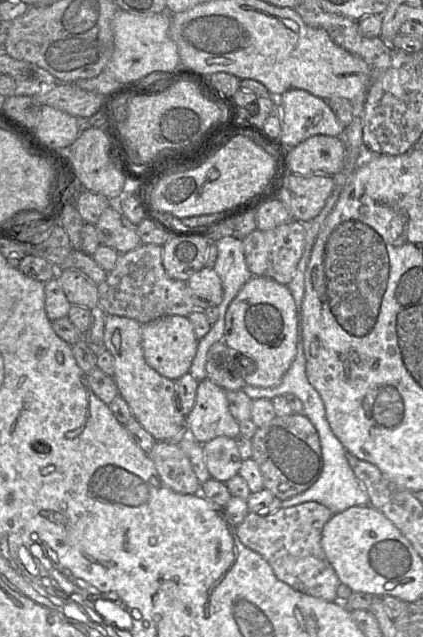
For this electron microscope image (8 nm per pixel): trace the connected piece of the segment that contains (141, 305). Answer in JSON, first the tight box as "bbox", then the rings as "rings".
{"bbox":[98,244,194,324],"rings":[[[141,244],[126,253],[119,253],[114,268],[107,273],[99,289],[98,305],[106,314],[134,319],[146,324],[170,315],[188,316],[194,311],[193,296],[187,281],[172,279],[162,264],[162,246]]]}

